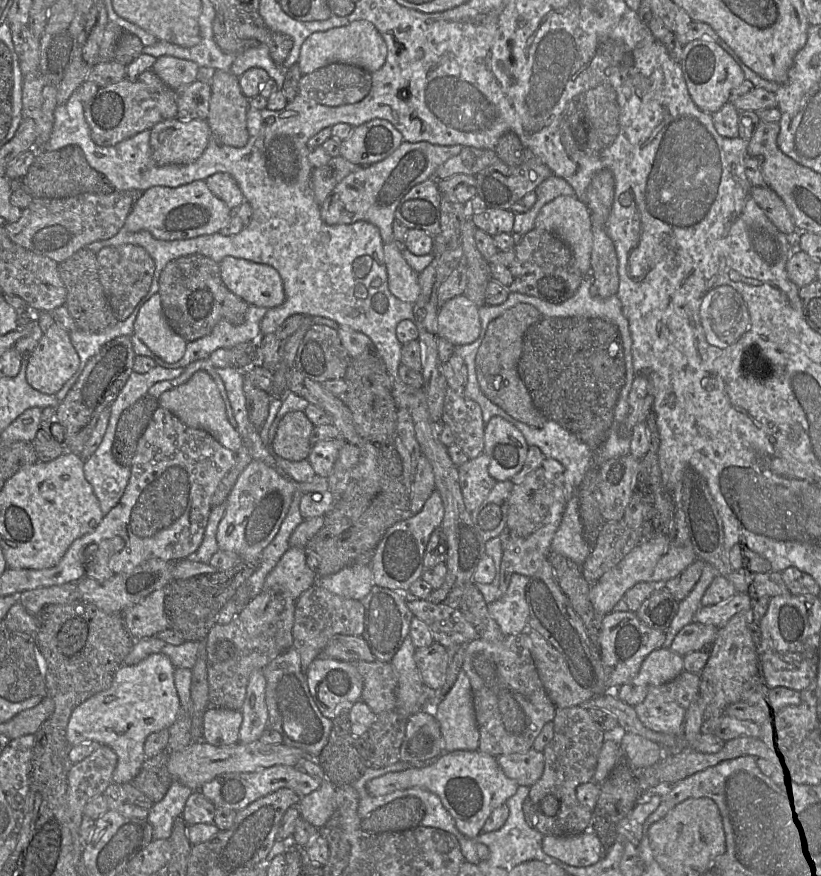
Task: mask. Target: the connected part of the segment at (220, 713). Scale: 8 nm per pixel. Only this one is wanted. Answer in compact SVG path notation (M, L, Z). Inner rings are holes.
M210 706L204 713L203 740L214 746L235 744L242 721L240 710Z

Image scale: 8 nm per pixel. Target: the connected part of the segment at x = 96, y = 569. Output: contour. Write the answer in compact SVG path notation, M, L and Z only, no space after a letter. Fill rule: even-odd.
M120 536L107 538L99 544L88 545L92 550L87 556L86 576L96 580L107 580L115 575L109 566L110 558L119 553L125 546Z

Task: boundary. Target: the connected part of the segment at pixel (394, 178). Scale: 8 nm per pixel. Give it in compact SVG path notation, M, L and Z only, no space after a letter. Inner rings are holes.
M403 141L387 158L360 167L338 183L320 206L322 220L328 225L366 221L379 229L384 244L393 242L392 225L401 199L413 186L434 178L437 168L449 158L458 155L463 148L460 145L443 146L423 141Z

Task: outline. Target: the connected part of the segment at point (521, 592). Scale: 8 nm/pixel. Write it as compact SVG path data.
M514 573L507 591L488 604L488 613L504 635L524 632L528 627L529 610L526 601L526 585L529 577Z

